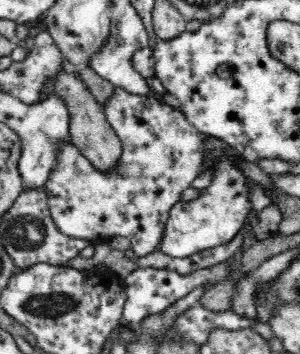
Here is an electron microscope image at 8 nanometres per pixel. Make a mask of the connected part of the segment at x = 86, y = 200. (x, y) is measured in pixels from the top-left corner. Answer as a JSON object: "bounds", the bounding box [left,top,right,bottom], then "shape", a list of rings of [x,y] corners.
{"bounds":[43,88,205,256],"shape":[[[115,88],[105,102],[105,116],[123,144],[117,166],[101,172],[79,152],[73,140],[61,140],[55,170],[43,186],[49,212],[63,236],[87,240],[91,246],[121,236],[137,256],[149,256],[161,246],[169,212],[181,202],[181,192],[191,188],[191,182],[205,170],[205,136],[181,110],[167,106],[153,90],[139,96]]]}

